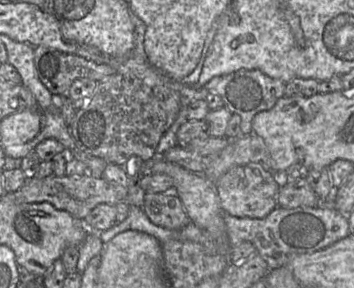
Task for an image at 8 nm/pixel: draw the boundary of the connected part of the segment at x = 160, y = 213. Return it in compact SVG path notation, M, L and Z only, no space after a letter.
M174 185L164 193L146 192L142 209L153 224L167 229L178 230L191 222Z

